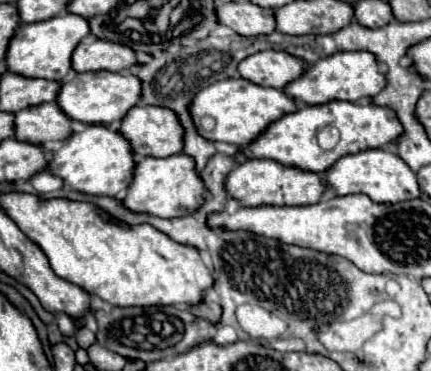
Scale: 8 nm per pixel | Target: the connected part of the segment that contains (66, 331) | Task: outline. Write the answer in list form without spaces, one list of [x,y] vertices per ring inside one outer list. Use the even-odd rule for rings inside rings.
[[[63,313],[57,317],[57,327],[59,327],[59,331],[61,331],[61,335],[63,337],[73,337],[75,335],[75,323],[69,319],[69,317],[65,317]]]

